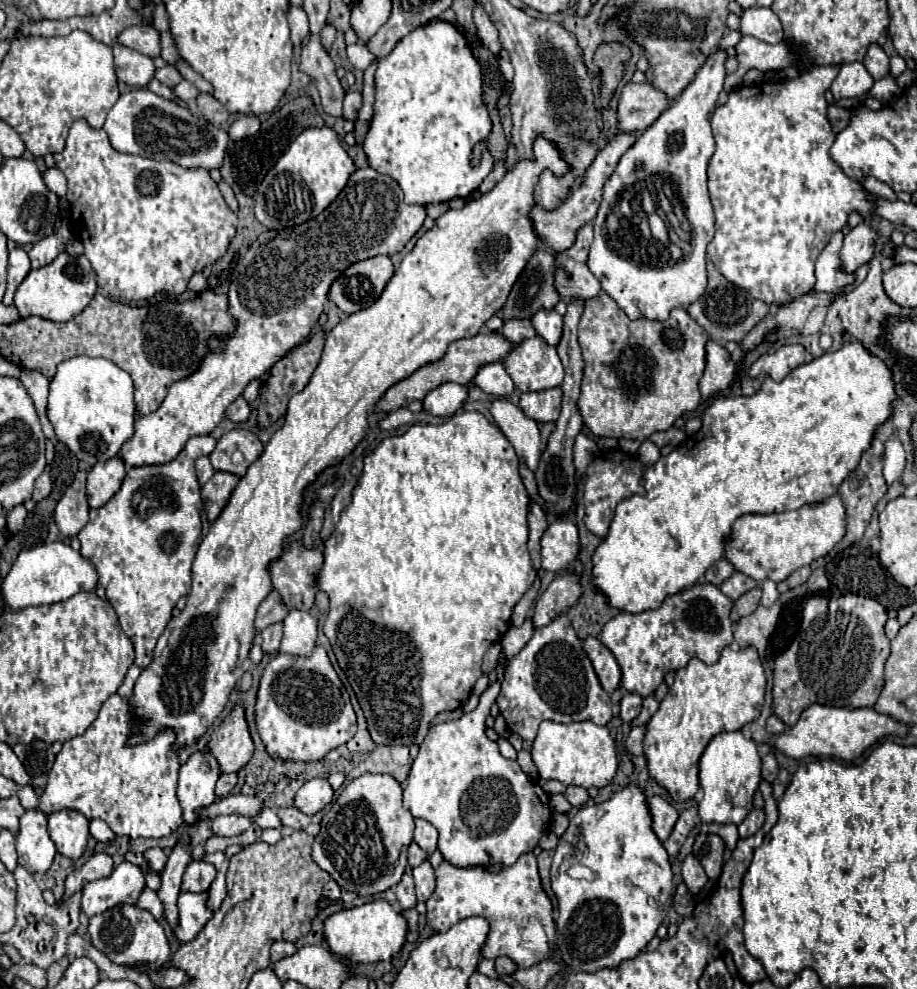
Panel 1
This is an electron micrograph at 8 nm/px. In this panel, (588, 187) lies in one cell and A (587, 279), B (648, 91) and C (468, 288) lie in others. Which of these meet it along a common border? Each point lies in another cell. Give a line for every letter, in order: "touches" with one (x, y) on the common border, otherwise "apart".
A: touches (574, 240)
B: touches (628, 133)
C: touches (534, 228)

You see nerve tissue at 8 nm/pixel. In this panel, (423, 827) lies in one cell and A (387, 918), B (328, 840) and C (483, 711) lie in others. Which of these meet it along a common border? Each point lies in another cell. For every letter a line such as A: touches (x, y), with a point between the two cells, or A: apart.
A: apart
B: touches (413, 829)
C: touches (433, 826)

